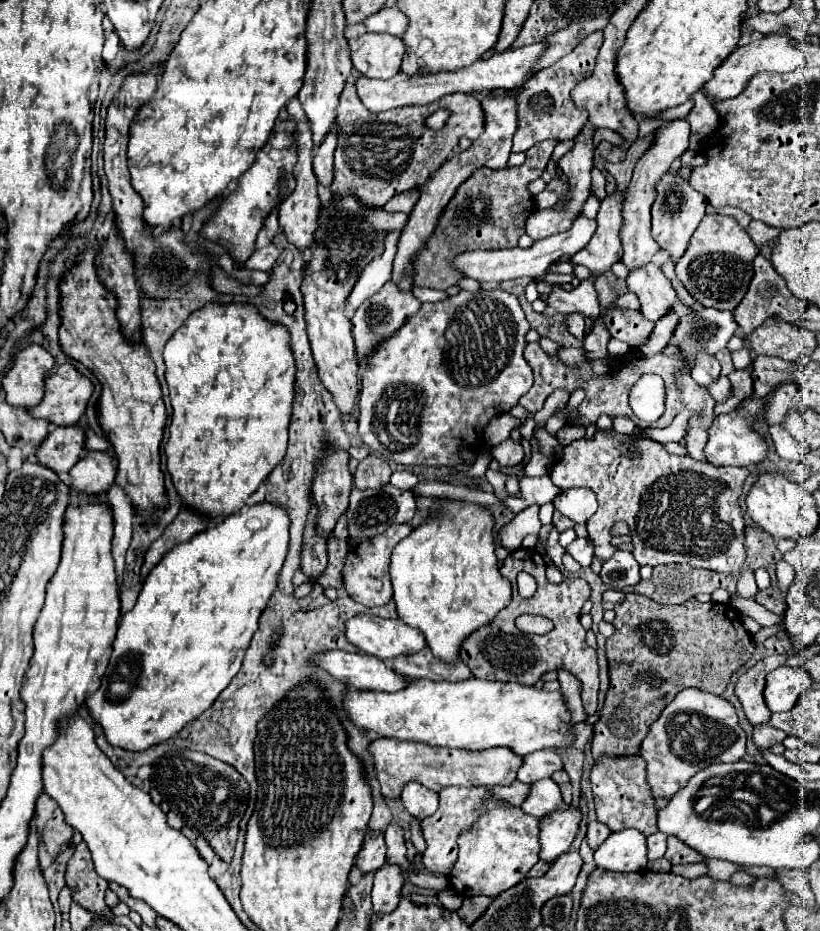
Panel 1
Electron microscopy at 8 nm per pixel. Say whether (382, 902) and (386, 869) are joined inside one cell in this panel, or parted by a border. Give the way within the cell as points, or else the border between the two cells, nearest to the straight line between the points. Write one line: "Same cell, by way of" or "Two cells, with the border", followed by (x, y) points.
Same cell, by way of (379, 900)

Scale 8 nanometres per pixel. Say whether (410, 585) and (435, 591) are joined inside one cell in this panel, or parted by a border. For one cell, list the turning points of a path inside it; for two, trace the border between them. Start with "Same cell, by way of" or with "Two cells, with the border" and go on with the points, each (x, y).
Same cell, by way of (422, 587)

